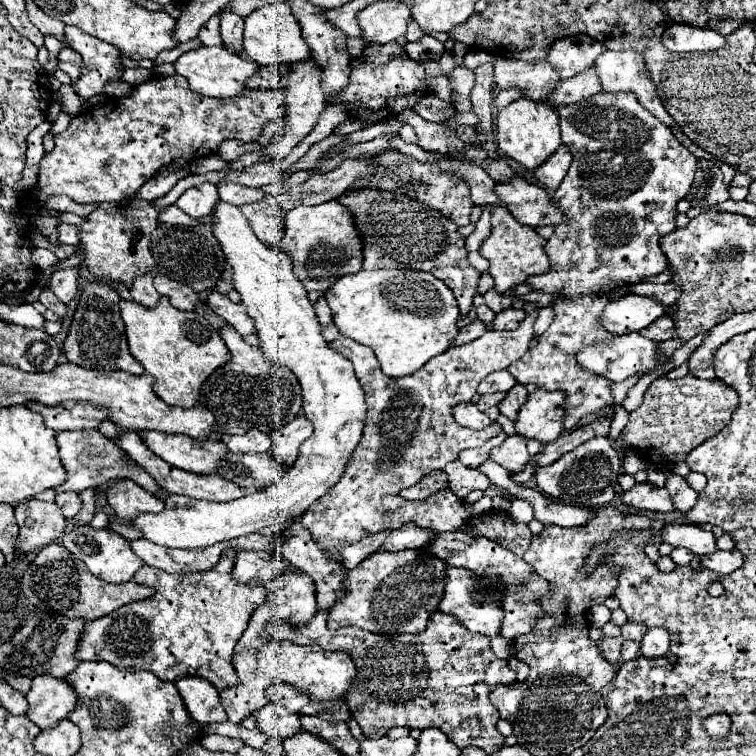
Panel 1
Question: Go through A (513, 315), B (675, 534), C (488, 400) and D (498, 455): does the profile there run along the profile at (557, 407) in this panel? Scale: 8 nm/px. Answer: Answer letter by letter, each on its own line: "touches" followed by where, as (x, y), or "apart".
A: apart
B: apart
C: apart
D: touches (521, 435)

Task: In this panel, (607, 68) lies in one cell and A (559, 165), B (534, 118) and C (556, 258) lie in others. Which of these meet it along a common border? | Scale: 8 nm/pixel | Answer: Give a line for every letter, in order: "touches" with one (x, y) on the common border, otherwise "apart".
A: apart
B: apart
C: touches (641, 105)

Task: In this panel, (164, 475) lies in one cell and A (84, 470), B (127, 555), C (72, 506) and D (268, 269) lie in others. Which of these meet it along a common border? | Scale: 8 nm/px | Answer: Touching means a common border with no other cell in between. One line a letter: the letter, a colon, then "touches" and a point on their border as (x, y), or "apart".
A: touches (147, 473)
B: apart
C: apart
D: touches (210, 501)

